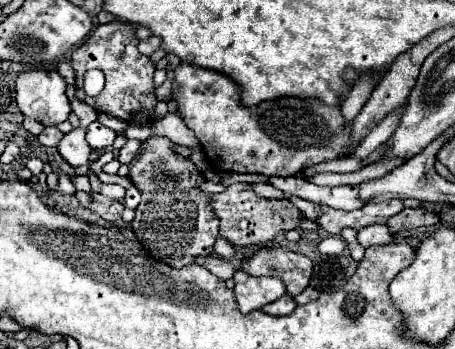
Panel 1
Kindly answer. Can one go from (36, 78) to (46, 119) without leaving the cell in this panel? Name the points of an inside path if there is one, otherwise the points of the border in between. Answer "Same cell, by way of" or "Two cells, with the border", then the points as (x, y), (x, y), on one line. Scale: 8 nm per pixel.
Same cell, by way of (49, 98), (49, 121)

